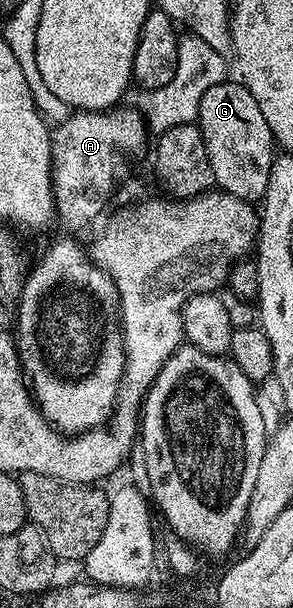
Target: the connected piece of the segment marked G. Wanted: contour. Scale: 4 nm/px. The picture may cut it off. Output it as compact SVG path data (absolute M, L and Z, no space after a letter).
M225 80L214 84L202 97L197 119L202 140L206 140L206 156L210 160L213 183L225 194L245 198L247 202L263 199L270 180L274 139L270 124L266 124L258 108L258 100L254 100L239 81Z

